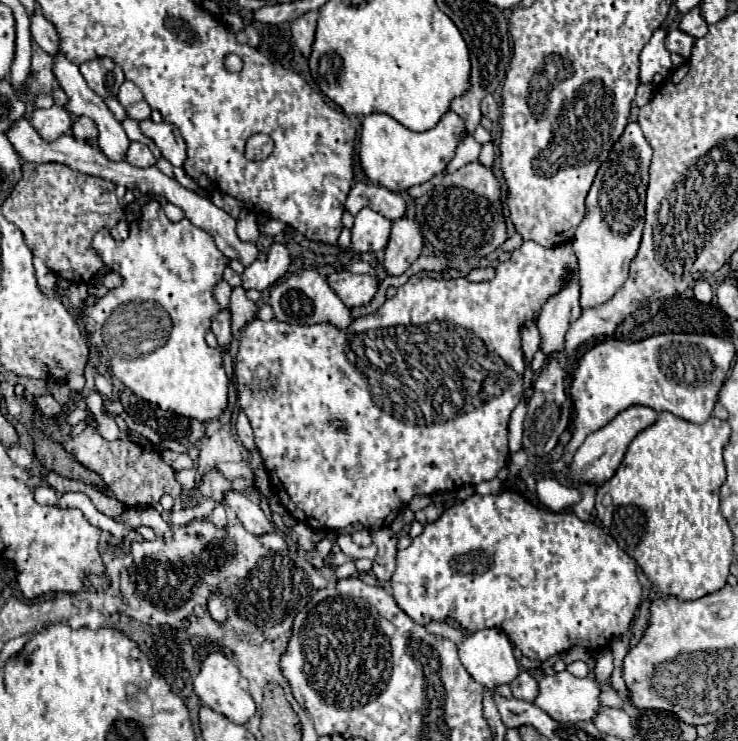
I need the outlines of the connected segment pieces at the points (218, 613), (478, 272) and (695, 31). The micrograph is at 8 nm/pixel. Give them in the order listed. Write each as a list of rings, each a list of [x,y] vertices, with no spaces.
[[[213,596],[209,600],[209,612],[211,612],[213,620],[217,620],[217,622],[225,620],[225,608],[223,608],[223,600],[219,596]]]
[[[481,266],[469,272],[467,276],[471,282],[483,282],[483,280],[493,280],[495,278],[495,268],[493,266]]]
[[[695,6],[693,10],[689,10],[689,12],[681,18],[679,28],[681,28],[683,32],[691,32],[691,36],[695,36],[695,38],[703,38],[703,36],[707,34],[707,22],[705,22],[705,18],[701,16],[699,6]]]

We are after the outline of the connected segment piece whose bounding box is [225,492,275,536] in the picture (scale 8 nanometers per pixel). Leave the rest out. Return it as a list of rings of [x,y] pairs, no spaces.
[[[227,492],[225,494],[225,504],[235,510],[237,518],[245,526],[247,532],[255,536],[263,536],[269,532],[275,532],[275,524],[263,514],[261,506],[257,502],[251,502],[245,494],[241,492]]]

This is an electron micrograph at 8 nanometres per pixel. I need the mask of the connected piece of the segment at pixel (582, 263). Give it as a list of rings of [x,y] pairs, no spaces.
[[[627,122],[621,138],[613,144],[609,158],[599,166],[595,182],[587,194],[585,220],[579,224],[573,250],[579,262],[581,308],[595,308],[607,302],[627,278],[627,268],[635,256],[645,216],[645,190],[649,182],[649,162],[653,150],[637,122]]]

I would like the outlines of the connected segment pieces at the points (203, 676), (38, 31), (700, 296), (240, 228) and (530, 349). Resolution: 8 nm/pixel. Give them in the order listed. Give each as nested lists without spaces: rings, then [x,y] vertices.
[[[213,652],[207,656],[207,660],[201,666],[201,672],[193,680],[193,688],[203,706],[209,706],[211,710],[223,714],[233,724],[245,724],[255,714],[255,702],[251,694],[239,686],[239,678],[239,670],[229,658],[225,658],[219,652]]]
[[[37,10],[35,16],[31,16],[31,36],[49,56],[57,56],[59,54],[61,38],[59,38],[55,26],[43,18],[41,10]]]
[[[699,280],[699,282],[695,282],[695,288],[693,288],[693,292],[695,292],[695,298],[697,298],[699,302],[703,302],[703,304],[709,304],[709,302],[711,302],[711,298],[713,298],[711,286],[709,286],[709,282],[705,282],[705,280]]]
[[[243,210],[239,214],[239,220],[237,220],[237,236],[243,240],[243,242],[257,242],[259,238],[259,228],[257,228],[257,222],[255,222],[255,214],[253,212],[247,212]]]
[[[537,318],[527,320],[527,324],[523,326],[523,332],[521,332],[521,338],[523,338],[525,358],[533,360],[533,354],[535,354],[539,342],[541,342],[541,336],[539,336],[539,330],[537,330]]]

